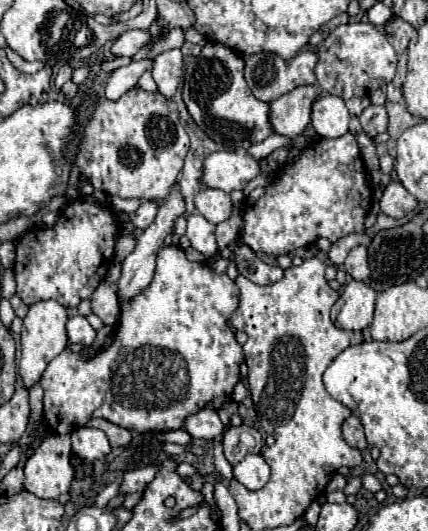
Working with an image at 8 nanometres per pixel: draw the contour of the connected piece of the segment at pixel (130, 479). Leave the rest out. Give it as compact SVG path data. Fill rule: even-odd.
M146 466L134 472L126 472L120 484L120 494L134 494L134 492L142 492L144 486L154 478L158 466Z

